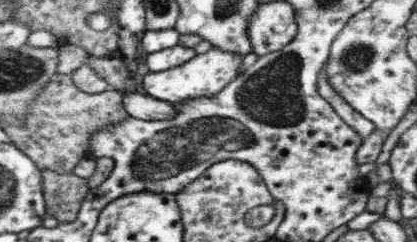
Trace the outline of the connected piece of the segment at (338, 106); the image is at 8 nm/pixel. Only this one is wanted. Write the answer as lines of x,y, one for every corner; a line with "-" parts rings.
322,69
318,75
317,84
319,93
332,105
334,112
337,112
346,124
349,124
364,141
372,136
375,131
375,124
364,118
357,110
354,110
329,83
326,71

